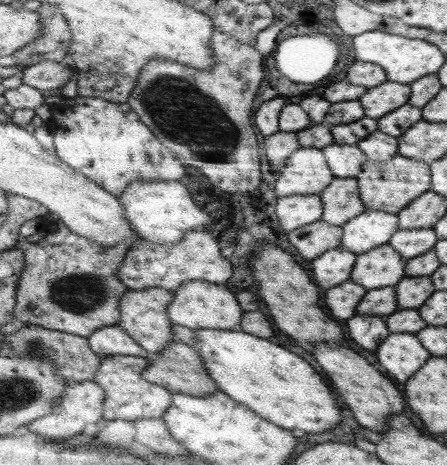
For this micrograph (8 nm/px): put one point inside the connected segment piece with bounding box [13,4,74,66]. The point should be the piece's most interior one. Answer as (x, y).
(54, 44)

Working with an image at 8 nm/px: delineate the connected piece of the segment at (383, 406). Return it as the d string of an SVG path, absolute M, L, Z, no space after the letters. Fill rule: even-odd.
M318 342L312 348L312 358L316 360L316 364L322 368L322 372L326 372L326 378L332 382L332 388L336 390L338 396L344 398L346 406L350 408L350 412L354 414L356 422L364 428L368 428L374 432L382 434L386 429L384 420L388 420L390 414L398 414L402 412L402 394L398 392L398 388L384 378L382 374L378 374L370 362L366 362L360 354L352 352L350 348L338 346L338 343Z

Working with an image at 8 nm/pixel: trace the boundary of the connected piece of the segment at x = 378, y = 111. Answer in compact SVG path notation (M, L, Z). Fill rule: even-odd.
M384 82L380 86L370 88L366 96L362 96L360 104L368 118L380 118L382 114L388 114L408 102L410 86L408 84L396 84L396 82Z

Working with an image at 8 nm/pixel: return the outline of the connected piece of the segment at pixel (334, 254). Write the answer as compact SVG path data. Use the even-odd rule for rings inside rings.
M344 247L334 248L324 255L312 259L311 271L314 272L314 280L323 290L337 287L350 278L354 266L356 266L357 254Z

